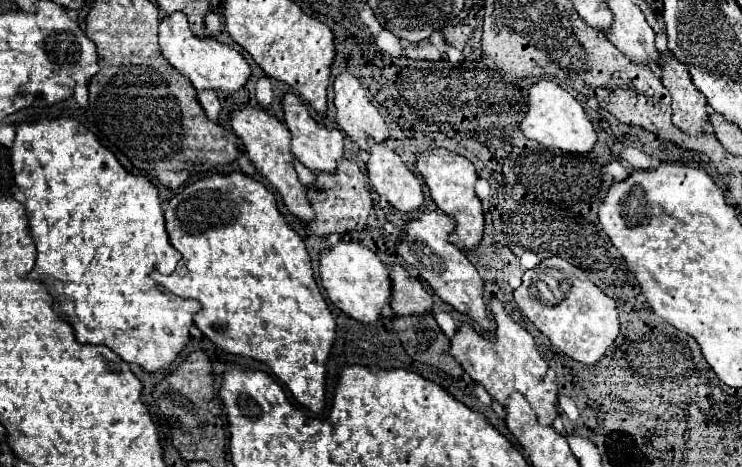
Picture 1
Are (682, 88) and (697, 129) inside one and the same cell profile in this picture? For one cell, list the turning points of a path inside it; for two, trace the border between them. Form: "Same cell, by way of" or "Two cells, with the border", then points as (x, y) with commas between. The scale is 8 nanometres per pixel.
Same cell, by way of (689, 107)

